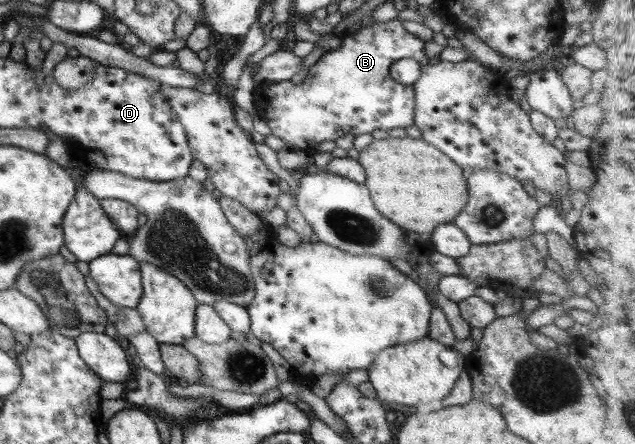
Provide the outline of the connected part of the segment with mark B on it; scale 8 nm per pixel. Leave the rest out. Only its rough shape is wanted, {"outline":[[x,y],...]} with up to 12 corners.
{"outline":[[373,21],[301,84],[255,88],[289,149],[414,124],[401,58],[426,42]]}

